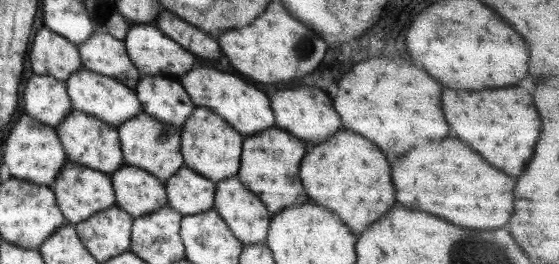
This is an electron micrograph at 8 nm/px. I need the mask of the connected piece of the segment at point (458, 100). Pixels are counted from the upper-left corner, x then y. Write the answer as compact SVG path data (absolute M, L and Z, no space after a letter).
M444 89L442 111L450 129L454 129L454 135L470 149L474 149L486 163L494 165L508 177L522 175L526 161L530 161L532 157L540 131L540 119L532 105L532 97L526 89L484 89L478 93Z

